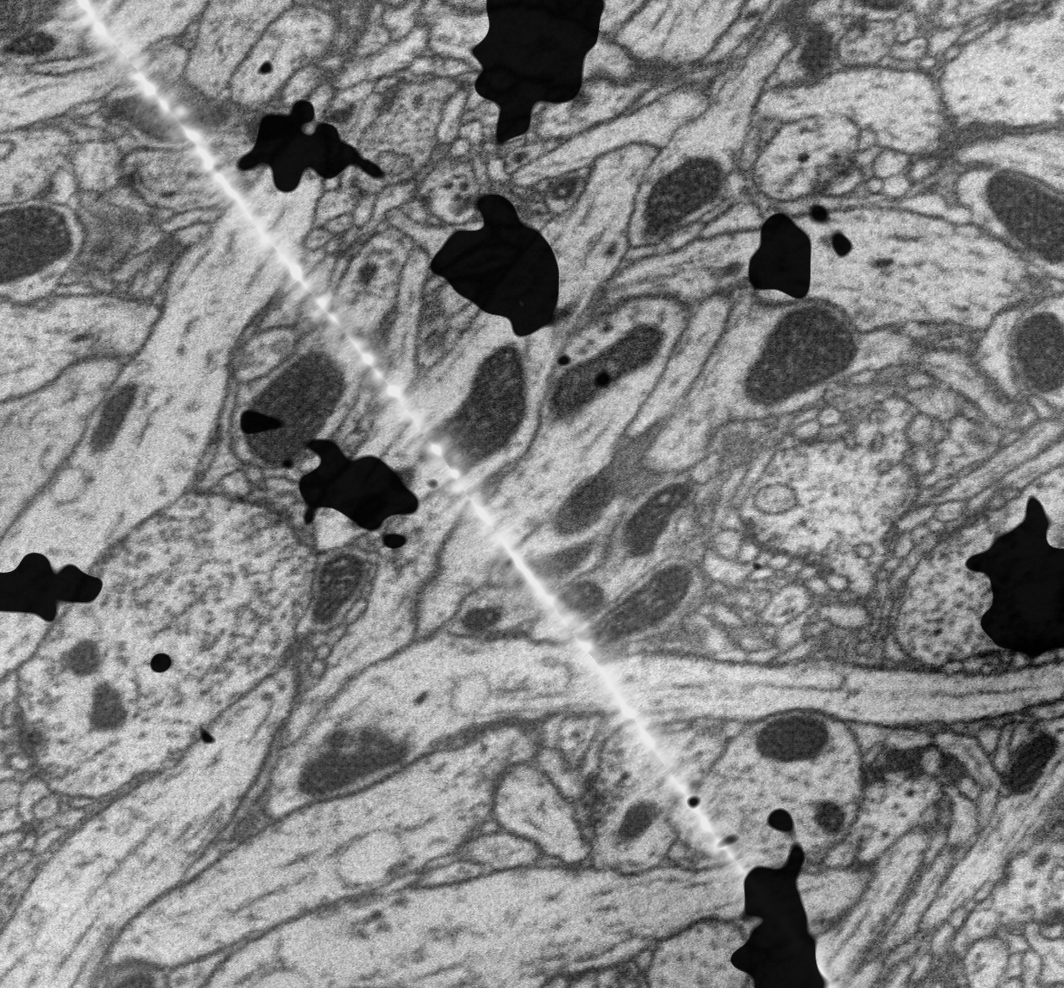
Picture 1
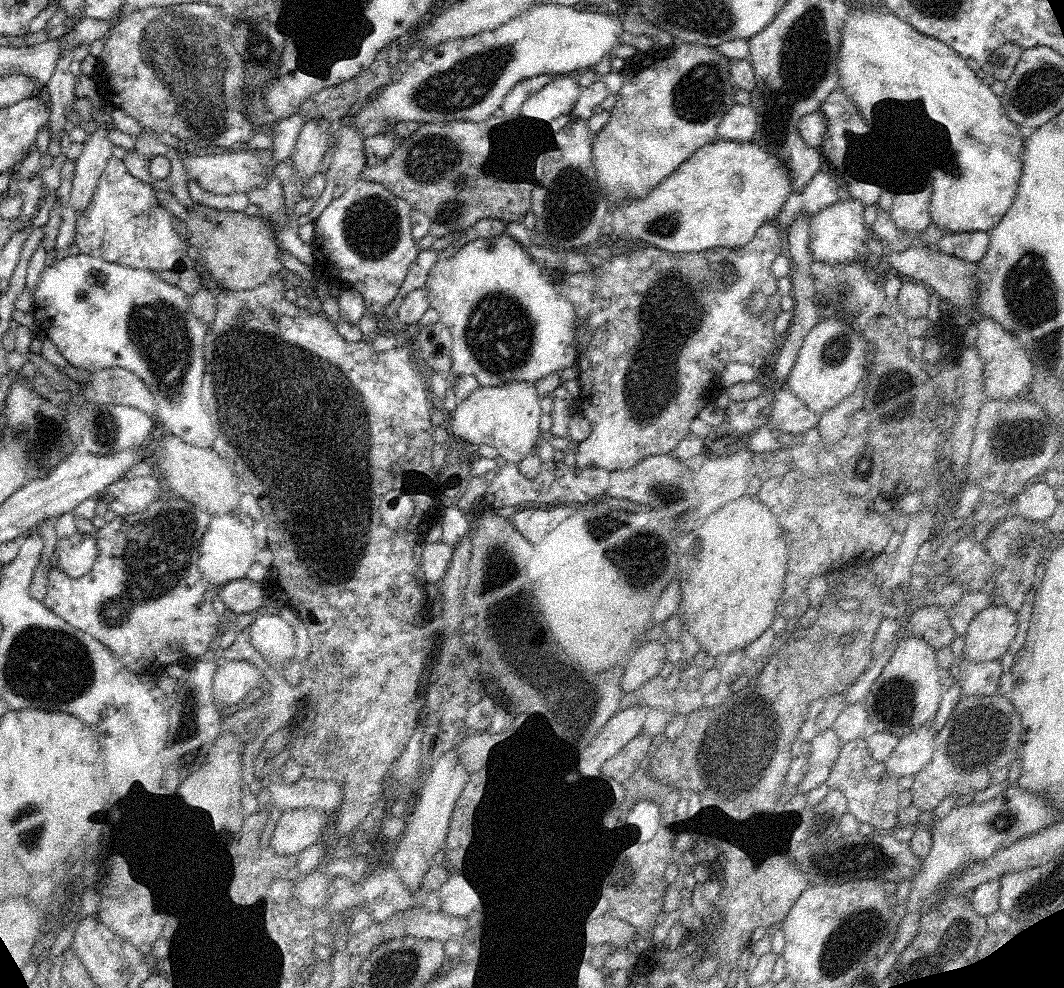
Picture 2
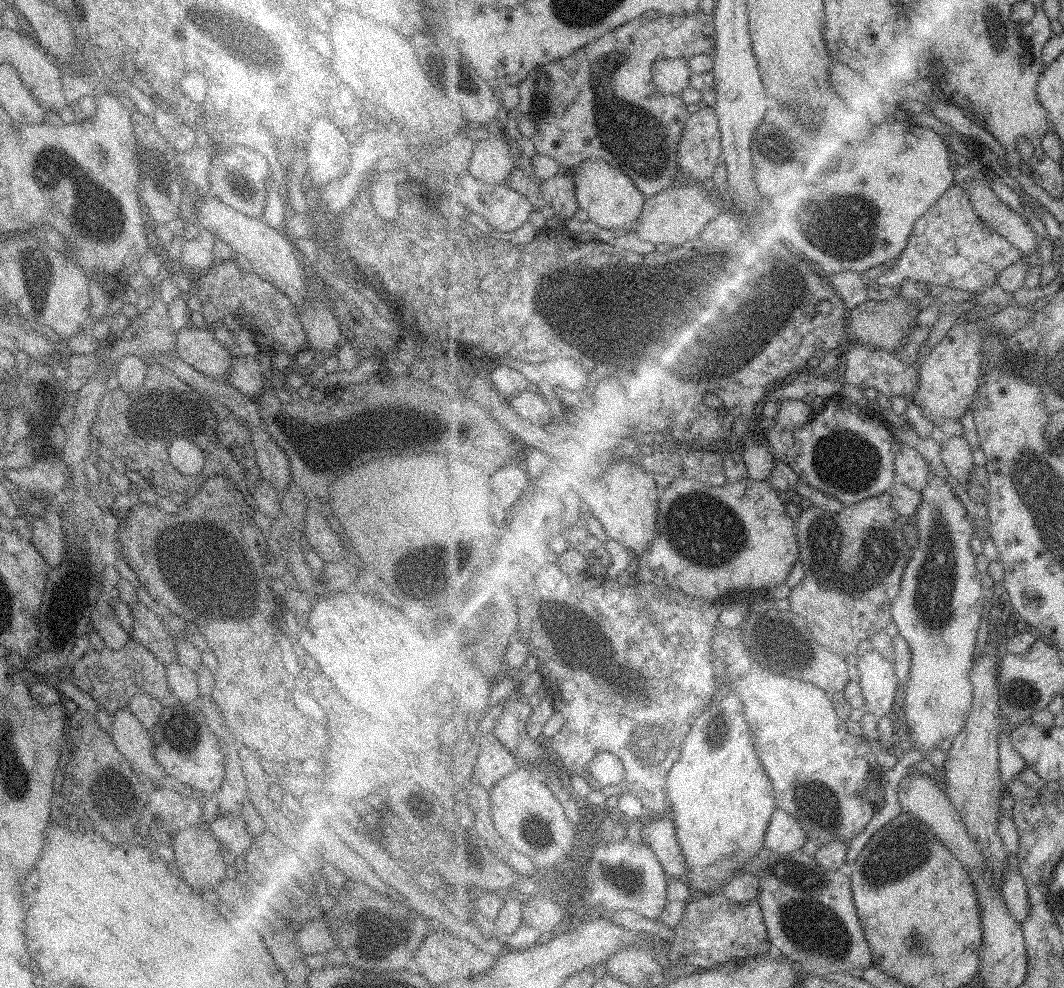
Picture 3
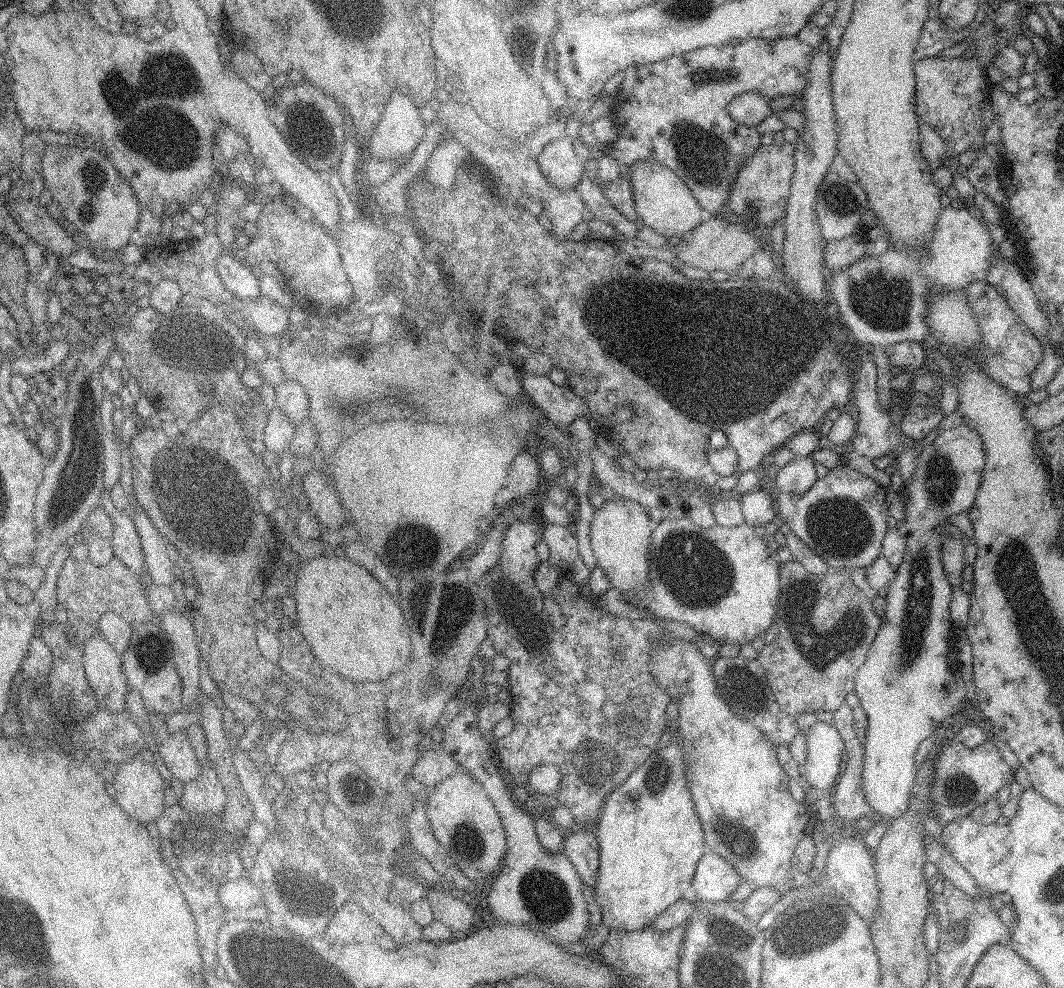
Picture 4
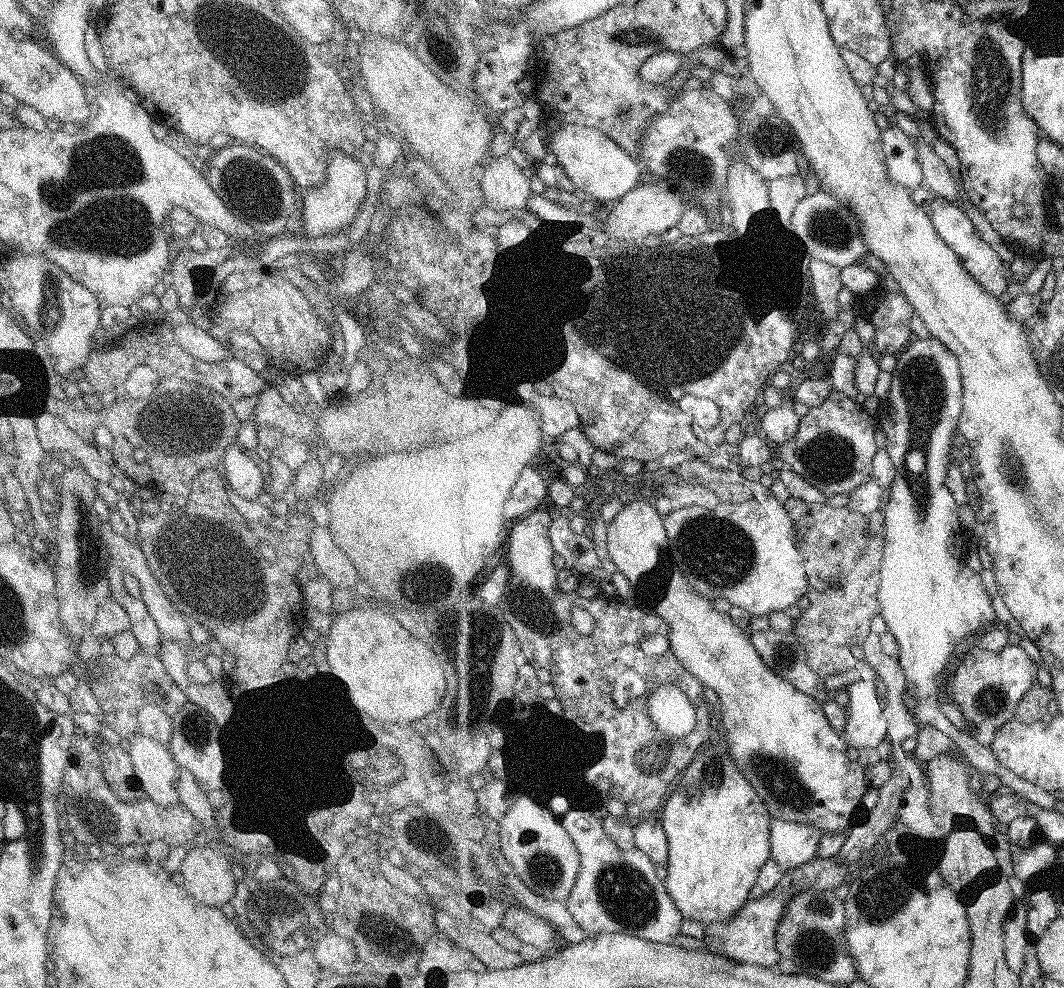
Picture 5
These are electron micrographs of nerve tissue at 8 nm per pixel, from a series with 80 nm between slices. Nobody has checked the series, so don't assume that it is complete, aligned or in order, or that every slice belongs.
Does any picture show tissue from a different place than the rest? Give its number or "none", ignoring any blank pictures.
1

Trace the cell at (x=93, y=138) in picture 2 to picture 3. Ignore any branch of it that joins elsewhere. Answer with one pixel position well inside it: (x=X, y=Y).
(x=987, y=203)

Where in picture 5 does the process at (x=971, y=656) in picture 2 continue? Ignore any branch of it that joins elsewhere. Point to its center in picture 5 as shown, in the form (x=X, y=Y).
(x=207, y=875)

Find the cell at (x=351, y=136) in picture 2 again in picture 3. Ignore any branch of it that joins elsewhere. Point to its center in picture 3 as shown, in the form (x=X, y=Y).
(x=912, y=468)

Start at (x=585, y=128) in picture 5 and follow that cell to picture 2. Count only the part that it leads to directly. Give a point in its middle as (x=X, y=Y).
(x=226, y=551)

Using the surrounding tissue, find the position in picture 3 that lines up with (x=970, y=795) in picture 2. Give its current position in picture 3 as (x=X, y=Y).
(x=65, y=762)

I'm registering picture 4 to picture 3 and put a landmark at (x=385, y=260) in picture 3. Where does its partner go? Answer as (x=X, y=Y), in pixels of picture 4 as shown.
(x=438, y=232)

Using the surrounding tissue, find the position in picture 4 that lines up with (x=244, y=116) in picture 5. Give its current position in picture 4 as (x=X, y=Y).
(x=315, y=56)

